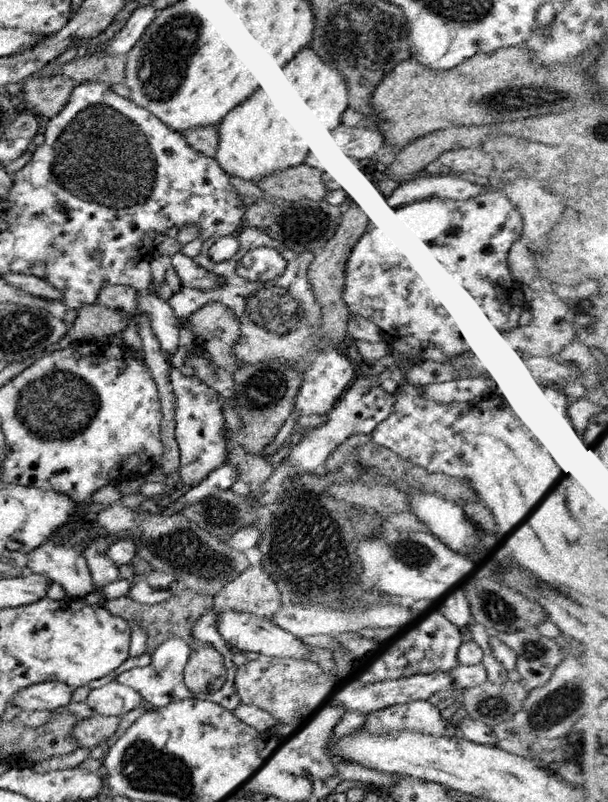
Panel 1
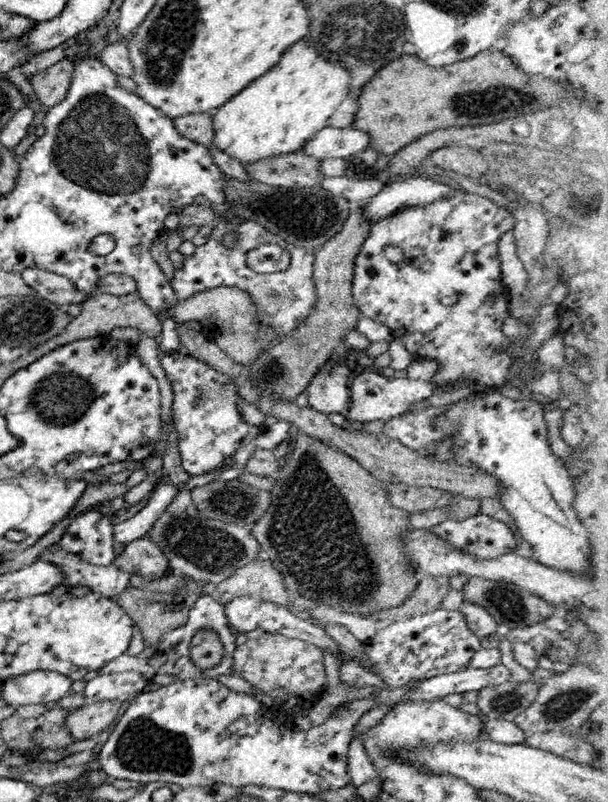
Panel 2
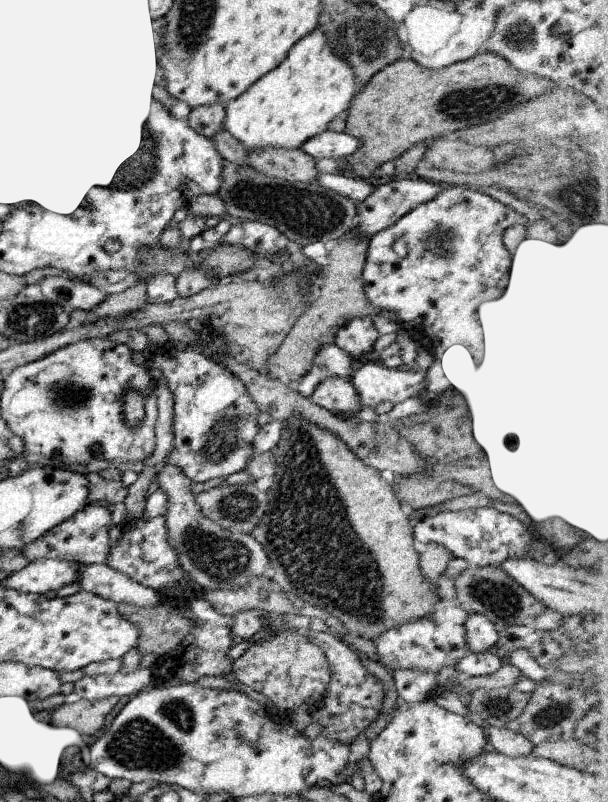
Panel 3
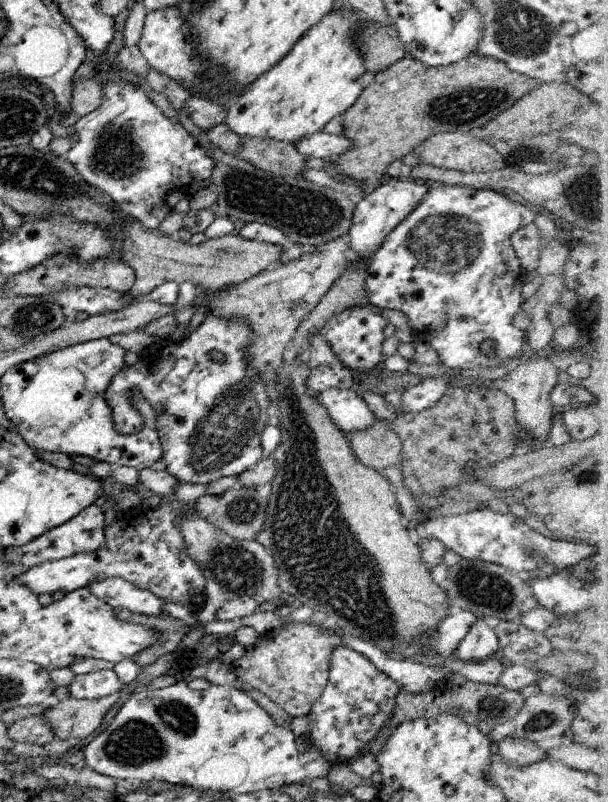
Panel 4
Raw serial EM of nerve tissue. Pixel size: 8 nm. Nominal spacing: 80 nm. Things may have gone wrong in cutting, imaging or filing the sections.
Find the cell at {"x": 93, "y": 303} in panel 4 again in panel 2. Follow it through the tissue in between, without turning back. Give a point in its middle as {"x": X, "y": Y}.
{"x": 59, "y": 290}

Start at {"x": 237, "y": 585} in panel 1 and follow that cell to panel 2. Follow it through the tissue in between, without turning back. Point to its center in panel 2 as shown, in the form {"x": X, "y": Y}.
{"x": 264, "y": 584}

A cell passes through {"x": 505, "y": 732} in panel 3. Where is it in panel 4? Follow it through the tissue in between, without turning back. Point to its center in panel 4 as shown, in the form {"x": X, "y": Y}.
{"x": 516, "y": 752}

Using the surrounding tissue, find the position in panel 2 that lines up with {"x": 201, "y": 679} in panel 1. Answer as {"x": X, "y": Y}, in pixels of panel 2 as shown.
{"x": 202, "y": 657}

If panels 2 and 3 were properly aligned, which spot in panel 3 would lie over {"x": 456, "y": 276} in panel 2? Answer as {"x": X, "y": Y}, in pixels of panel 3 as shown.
{"x": 458, "y": 271}

